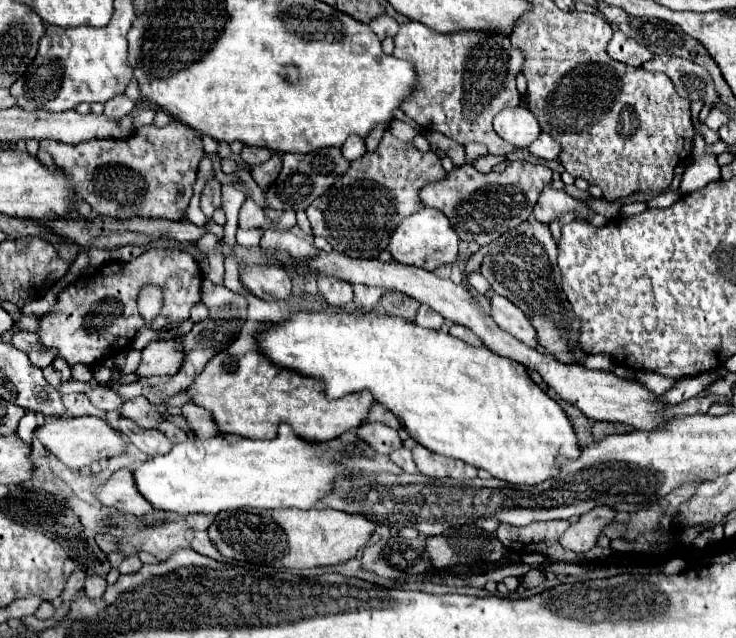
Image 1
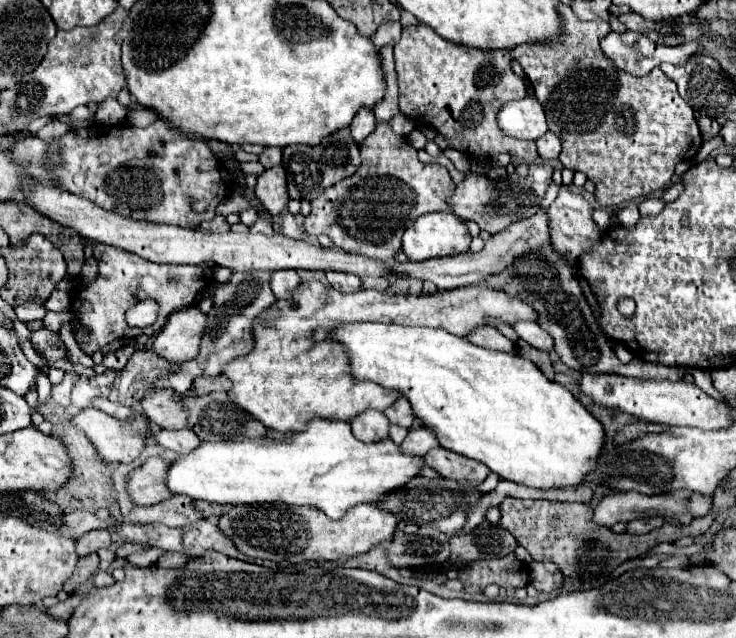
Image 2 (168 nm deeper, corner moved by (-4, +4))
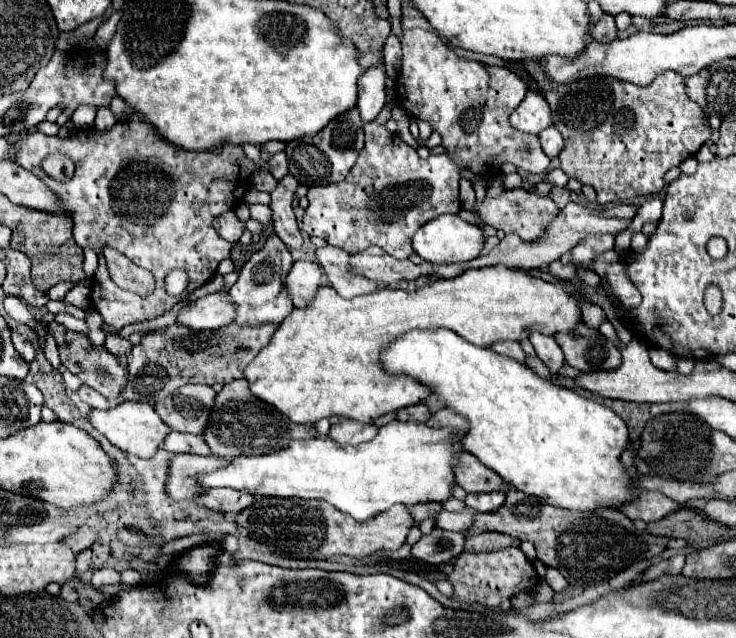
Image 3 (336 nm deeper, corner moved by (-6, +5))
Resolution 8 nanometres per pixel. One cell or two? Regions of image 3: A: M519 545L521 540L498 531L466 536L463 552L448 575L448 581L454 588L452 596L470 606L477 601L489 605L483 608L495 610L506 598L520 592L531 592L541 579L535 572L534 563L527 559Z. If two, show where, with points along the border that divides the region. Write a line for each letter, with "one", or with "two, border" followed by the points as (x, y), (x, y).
A: two, border (518, 547), (512, 545), (488, 552), (463, 552)

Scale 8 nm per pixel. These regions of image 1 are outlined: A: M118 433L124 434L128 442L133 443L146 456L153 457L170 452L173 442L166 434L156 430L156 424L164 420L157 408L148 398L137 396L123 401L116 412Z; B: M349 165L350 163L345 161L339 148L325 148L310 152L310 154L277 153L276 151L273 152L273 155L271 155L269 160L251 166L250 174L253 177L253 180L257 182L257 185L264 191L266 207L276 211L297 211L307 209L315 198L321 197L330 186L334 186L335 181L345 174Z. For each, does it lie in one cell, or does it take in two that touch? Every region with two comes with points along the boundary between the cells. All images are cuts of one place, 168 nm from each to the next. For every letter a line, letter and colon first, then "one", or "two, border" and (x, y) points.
A: two, border (117, 417), (127, 417), (142, 428), (155, 429)
B: two, border (282, 153), (281, 169), (277, 177), (263, 190)

